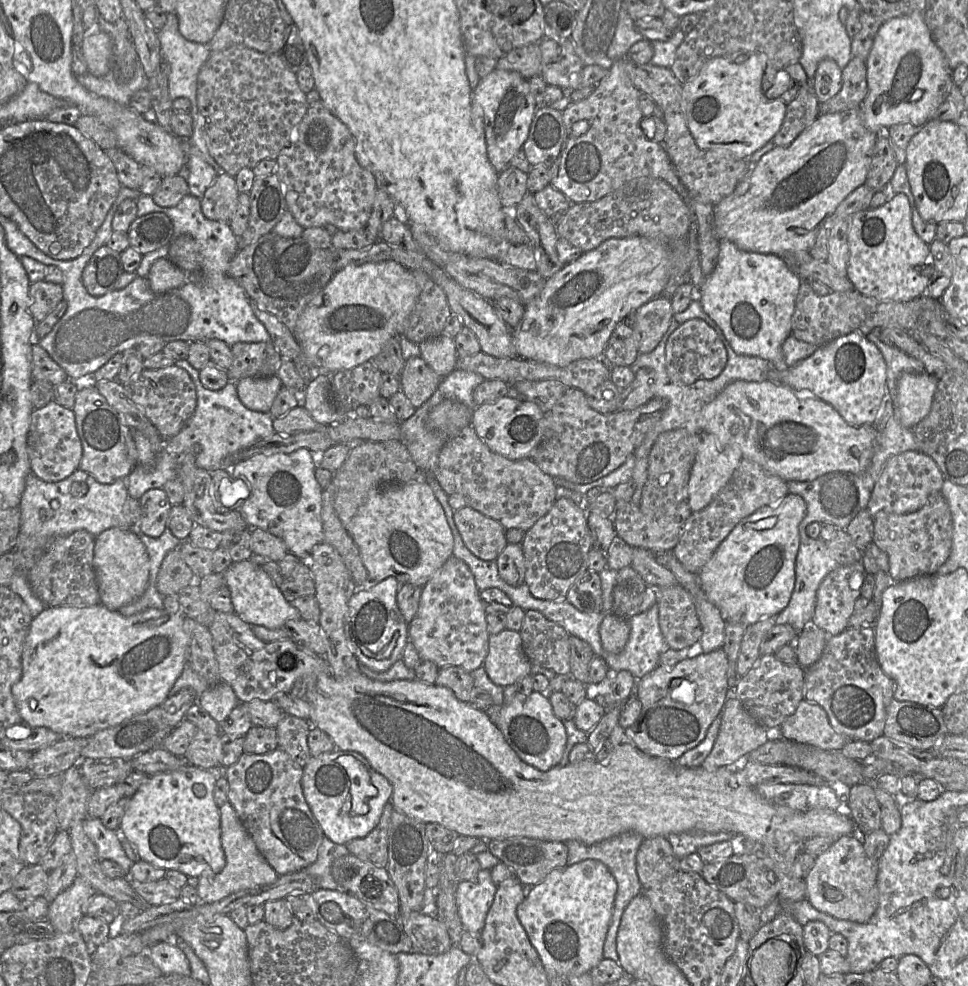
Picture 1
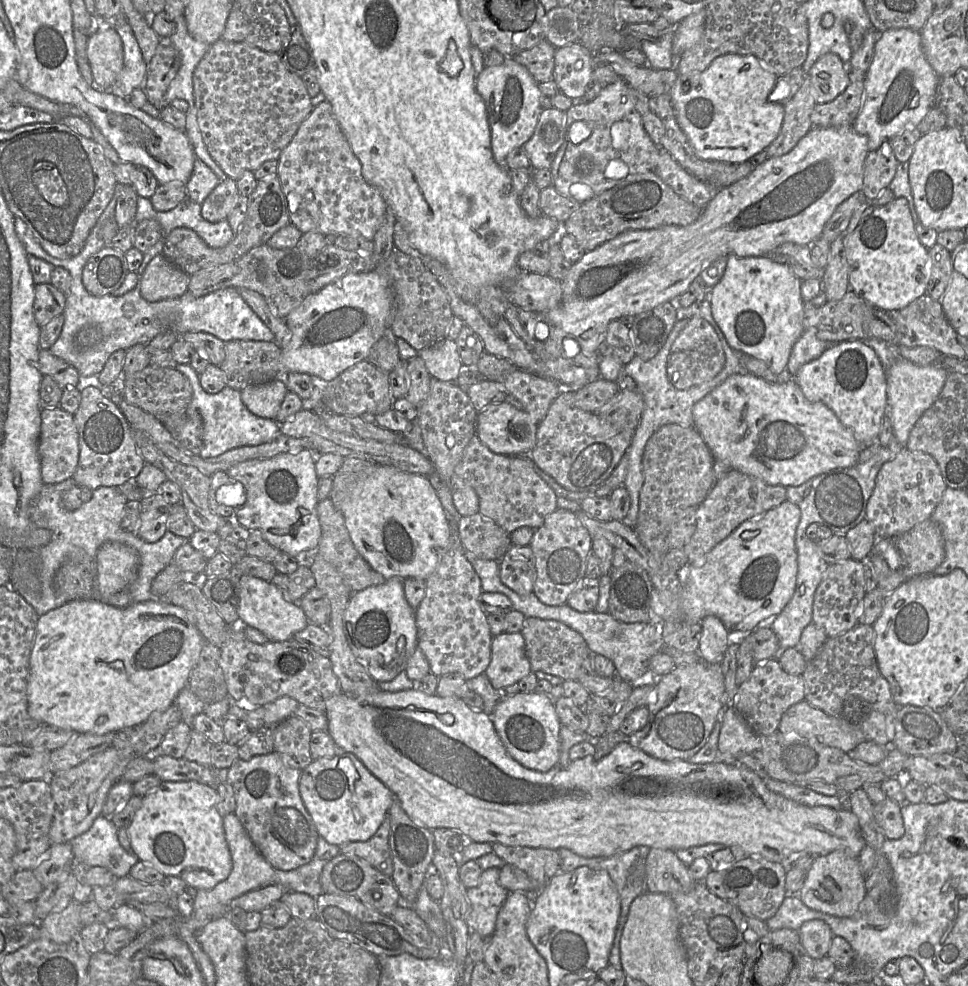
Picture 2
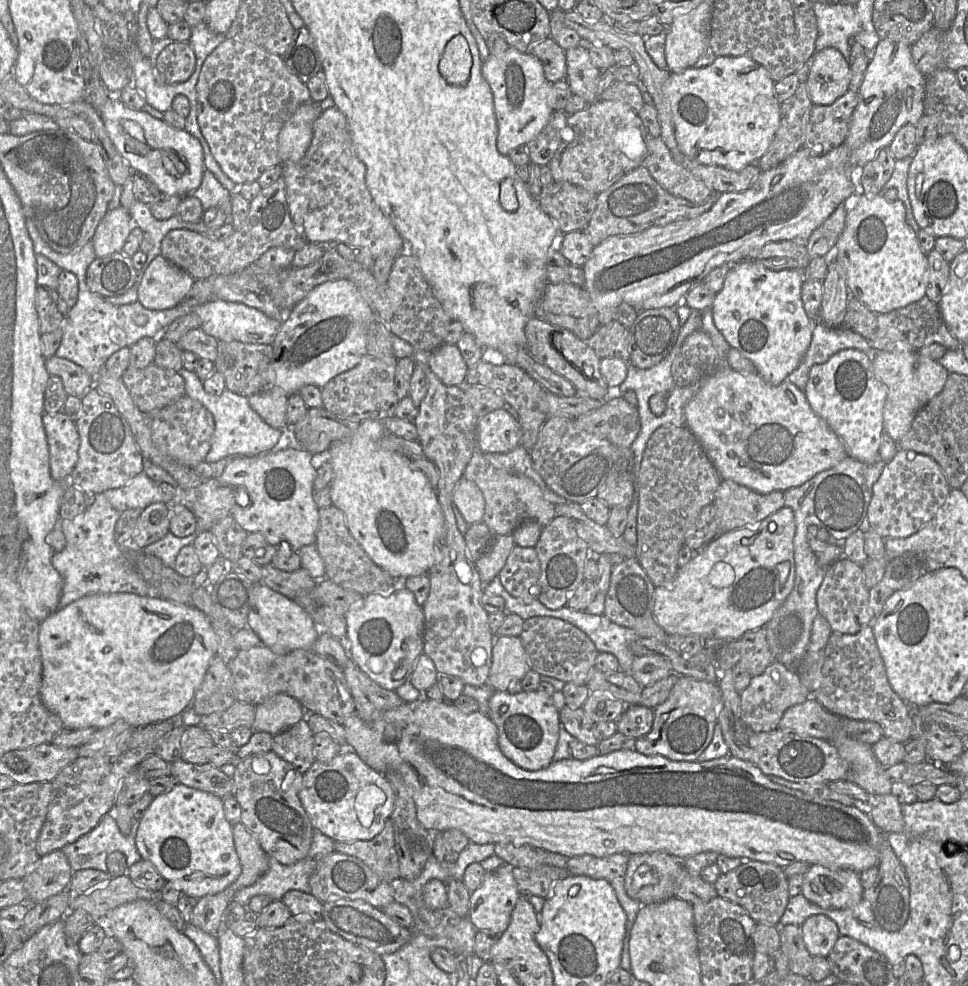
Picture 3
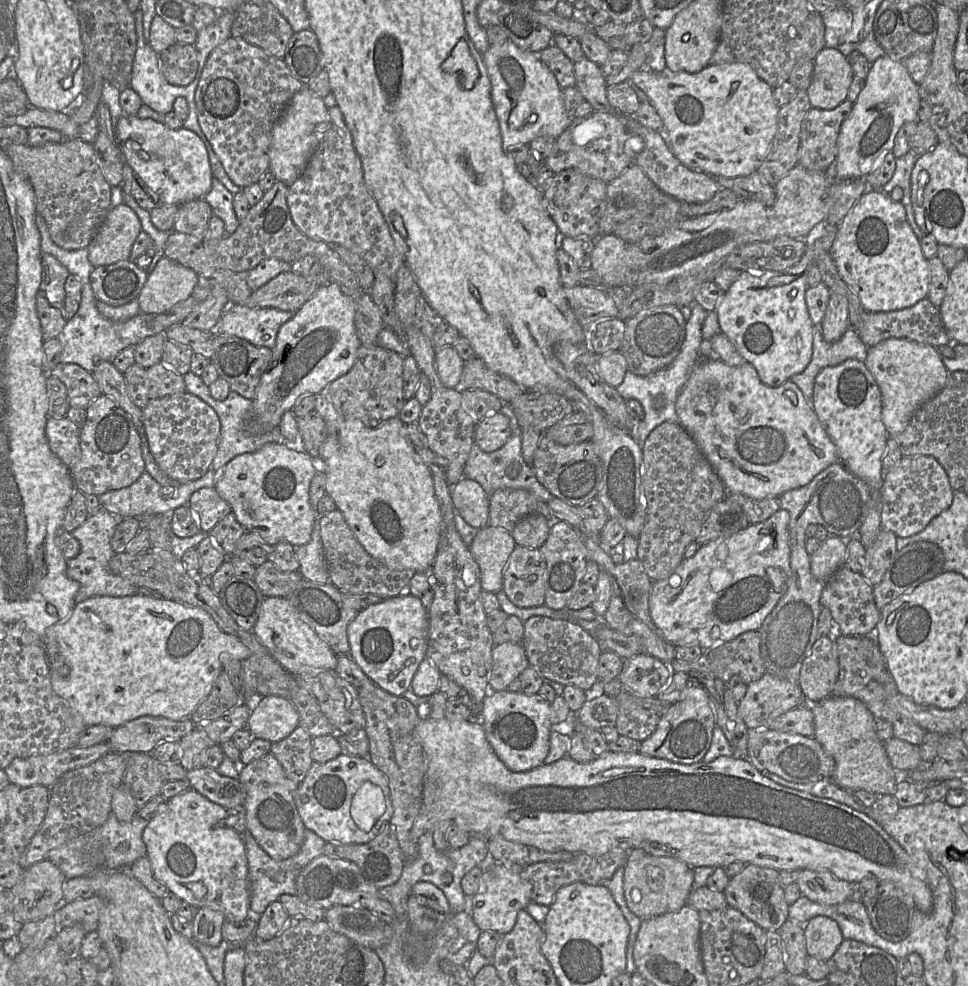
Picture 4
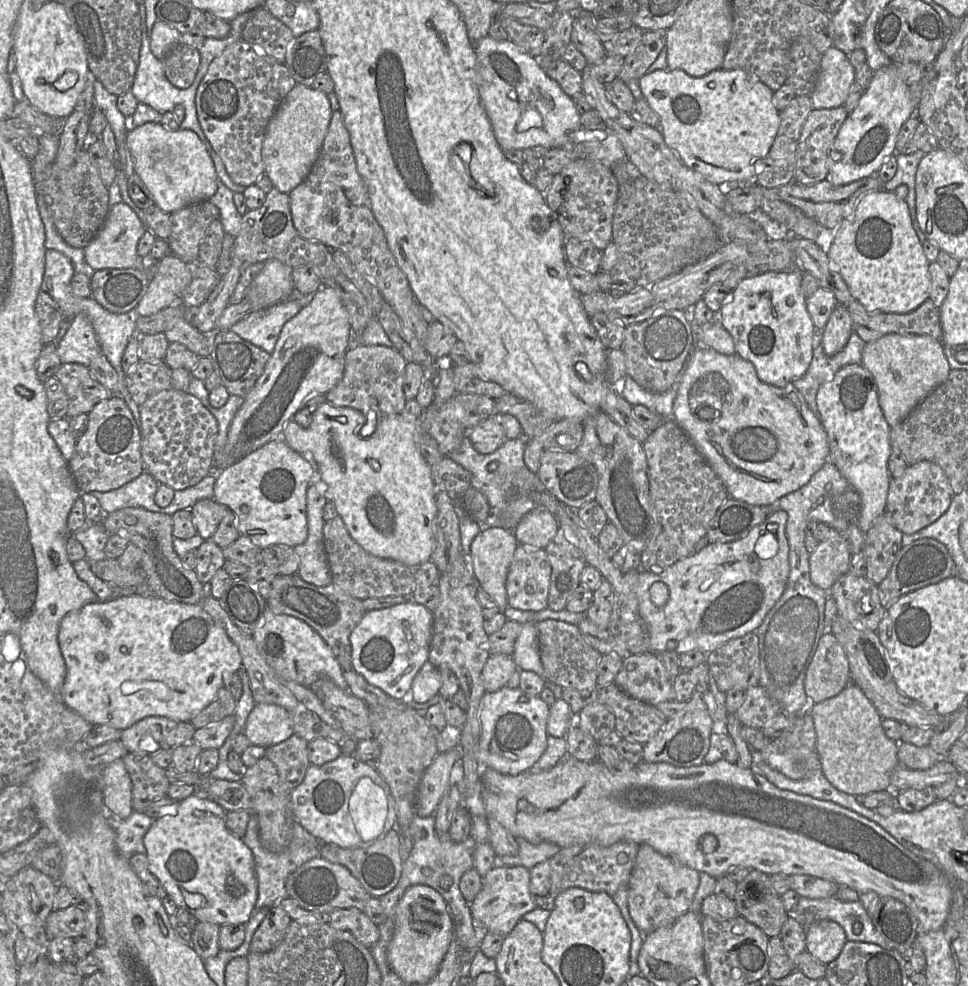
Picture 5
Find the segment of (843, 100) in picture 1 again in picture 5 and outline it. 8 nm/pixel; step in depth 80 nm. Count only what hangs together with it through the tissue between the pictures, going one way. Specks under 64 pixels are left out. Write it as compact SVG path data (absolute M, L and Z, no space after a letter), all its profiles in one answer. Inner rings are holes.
M844 106L812 109L802 127L796 149L795 182L813 185L826 179L829 151L847 116Z

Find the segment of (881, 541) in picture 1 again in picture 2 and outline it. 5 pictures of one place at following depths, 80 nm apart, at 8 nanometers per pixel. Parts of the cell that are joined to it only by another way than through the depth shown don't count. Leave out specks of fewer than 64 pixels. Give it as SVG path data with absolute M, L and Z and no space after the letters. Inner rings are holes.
M930 518L892 540L903 560L903 566L898 570L902 572L906 579L919 575L934 574L934 570L945 558L944 538L939 526Z

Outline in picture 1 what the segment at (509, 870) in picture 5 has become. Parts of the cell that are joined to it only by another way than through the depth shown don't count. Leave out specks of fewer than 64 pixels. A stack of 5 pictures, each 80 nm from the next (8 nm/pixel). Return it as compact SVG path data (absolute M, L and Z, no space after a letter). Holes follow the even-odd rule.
M480 869L471 881L458 882L455 898L464 931L481 932L496 890L490 869Z

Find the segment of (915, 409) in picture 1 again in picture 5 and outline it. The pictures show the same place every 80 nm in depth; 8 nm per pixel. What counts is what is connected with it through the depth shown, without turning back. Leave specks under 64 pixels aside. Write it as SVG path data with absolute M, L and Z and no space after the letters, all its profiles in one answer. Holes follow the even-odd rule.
M887 334L865 344L861 364L873 376L878 391L878 402L890 428L904 421L948 378L950 366L945 358L943 346L941 341L933 337L915 334Z

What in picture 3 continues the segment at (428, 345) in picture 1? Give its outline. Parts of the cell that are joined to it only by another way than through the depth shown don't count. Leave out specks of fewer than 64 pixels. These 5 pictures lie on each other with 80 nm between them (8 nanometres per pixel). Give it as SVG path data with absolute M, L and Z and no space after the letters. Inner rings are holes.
M443 343L428 356L428 365L447 386L463 386L468 370L456 344Z

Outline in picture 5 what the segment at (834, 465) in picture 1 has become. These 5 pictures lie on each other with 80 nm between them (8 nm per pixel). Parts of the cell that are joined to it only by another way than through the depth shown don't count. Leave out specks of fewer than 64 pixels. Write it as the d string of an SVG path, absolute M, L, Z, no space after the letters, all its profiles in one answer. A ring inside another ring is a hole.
M707 347L695 348L682 371L679 389L673 404L673 414L674 421L684 430L699 453L714 470L723 483L729 497L751 505L760 507L771 506L781 497L808 483L813 474L829 461L830 449L827 433L819 417L811 411L803 395L794 384L790 382L784 387L776 387L762 382L757 376L754 365L737 354L723 355Z

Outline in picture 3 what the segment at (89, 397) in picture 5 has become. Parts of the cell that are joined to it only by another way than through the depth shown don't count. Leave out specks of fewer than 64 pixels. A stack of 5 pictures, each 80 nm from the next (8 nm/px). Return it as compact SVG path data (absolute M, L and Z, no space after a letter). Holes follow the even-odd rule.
M52 356L45 360L50 375L59 376L68 396L82 397L94 386L93 377L78 364Z

